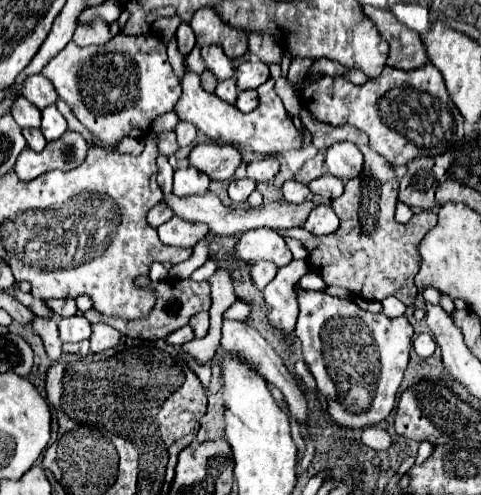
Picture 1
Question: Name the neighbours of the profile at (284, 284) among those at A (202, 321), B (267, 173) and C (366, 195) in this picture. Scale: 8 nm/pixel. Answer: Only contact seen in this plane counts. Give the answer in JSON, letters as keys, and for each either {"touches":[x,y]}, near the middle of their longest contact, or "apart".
{"A":"apart","B":"apart","C":{"touches":[309,263]}}

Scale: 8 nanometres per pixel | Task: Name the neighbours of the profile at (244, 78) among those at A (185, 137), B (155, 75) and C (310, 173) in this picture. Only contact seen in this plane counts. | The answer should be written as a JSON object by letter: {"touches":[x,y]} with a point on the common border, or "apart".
{"A":"apart","B":"apart","C":"apart"}

